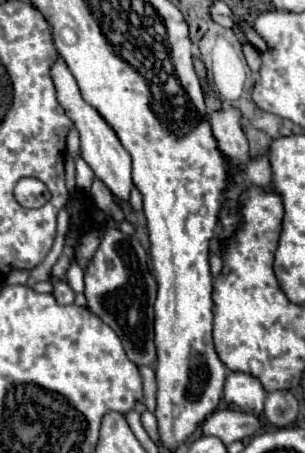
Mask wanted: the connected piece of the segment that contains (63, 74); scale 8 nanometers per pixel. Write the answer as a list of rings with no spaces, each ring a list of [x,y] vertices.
[[[61,59],[51,67],[51,75],[53,75],[55,87],[57,87],[57,101],[61,103],[61,107],[65,109],[69,119],[75,123],[75,127],[81,135],[81,157],[93,169],[95,177],[101,179],[109,187],[109,191],[115,195],[117,201],[129,201],[129,193],[133,189],[129,153],[125,151],[125,147],[117,139],[115,131],[107,125],[107,121],[97,113],[97,109],[93,109],[89,103],[83,101],[75,77],[71,75],[71,71],[67,69],[67,65]]]

